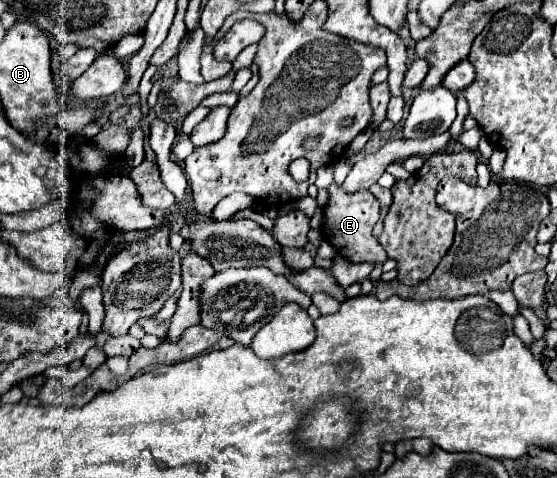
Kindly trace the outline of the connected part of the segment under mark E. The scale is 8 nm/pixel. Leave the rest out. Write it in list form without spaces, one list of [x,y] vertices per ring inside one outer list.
[[[333,183],[329,187],[329,201],[323,207],[323,223],[321,223],[321,235],[327,243],[331,243],[341,257],[345,257],[351,263],[363,263],[363,261],[375,261],[383,263],[387,261],[387,255],[379,241],[373,237],[373,227],[379,221],[379,201],[369,189],[359,189],[355,193],[347,193],[341,185]]]

